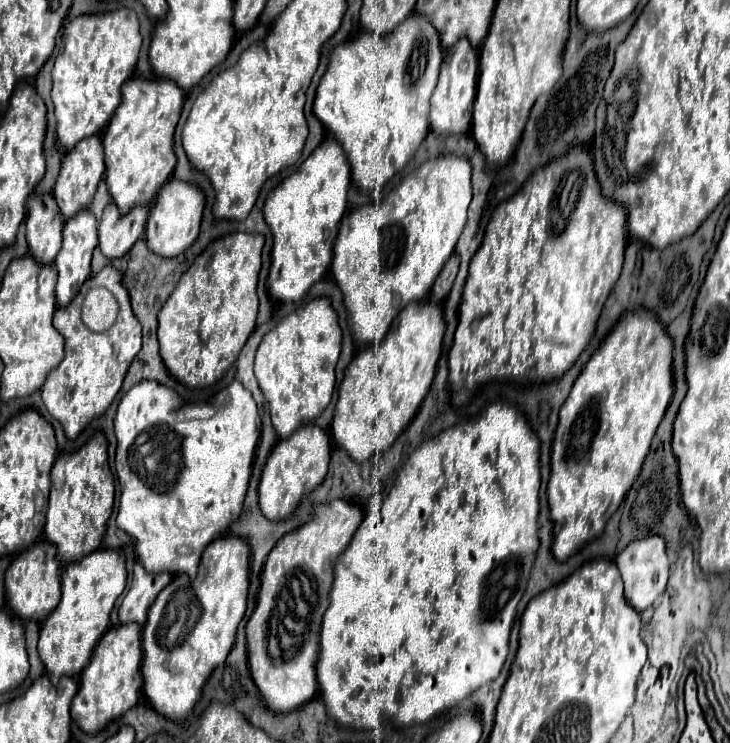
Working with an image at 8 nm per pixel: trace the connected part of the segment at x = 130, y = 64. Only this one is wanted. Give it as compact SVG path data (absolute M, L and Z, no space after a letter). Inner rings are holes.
M132 8L76 16L64 28L64 50L52 68L52 102L56 106L58 144L72 150L80 140L100 134L118 108L120 86L132 76L142 36Z

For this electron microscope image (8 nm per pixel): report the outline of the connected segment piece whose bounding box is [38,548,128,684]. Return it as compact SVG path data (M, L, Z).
M98 548L86 558L68 564L62 574L62 600L46 618L40 630L38 652L48 672L48 678L56 684L62 676L78 676L102 634L108 630L110 612L116 598L126 588L126 550Z

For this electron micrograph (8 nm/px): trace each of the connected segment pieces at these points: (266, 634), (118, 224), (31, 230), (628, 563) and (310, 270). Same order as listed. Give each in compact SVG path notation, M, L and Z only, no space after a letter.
M348 500L316 504L308 526L282 536L268 554L258 604L246 624L246 644L252 680L274 712L290 712L312 700L318 690L314 658L318 656L322 616L330 604L332 564L348 546L362 518L362 510Z
M114 202L106 206L98 226L98 246L104 256L120 258L134 246L134 242L144 234L148 218L146 210L146 206L134 206L130 214L118 214Z
M32 194L28 198L28 214L26 214L26 238L30 254L38 262L50 264L62 242L62 226L64 218L58 214L58 204L52 194Z
M650 536L650 538L642 538L642 540L630 542L616 556L616 566L618 566L620 576L624 580L626 598L630 602L630 606L634 606L638 612L642 612L648 606L652 606L664 594L666 580L668 580L668 570L670 570L670 560L668 560L666 542L664 542L662 536Z
M330 136L300 164L292 176L288 176L268 194L262 214L274 238L272 266L268 276L268 292L274 300L300 300L312 288L312 284L316 284L328 272L338 222L346 212L348 188L350 164L346 162L338 140Z

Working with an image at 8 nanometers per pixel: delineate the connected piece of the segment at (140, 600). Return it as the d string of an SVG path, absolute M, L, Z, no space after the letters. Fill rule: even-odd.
M140 562L134 564L134 572L132 572L132 584L130 590L126 592L122 606L118 610L118 618L122 624L128 622L136 622L140 626L144 626L146 622L146 612L150 610L154 598L158 596L158 592L168 586L168 582L172 580L172 576L168 572L162 574L148 574L144 572L144 566Z

